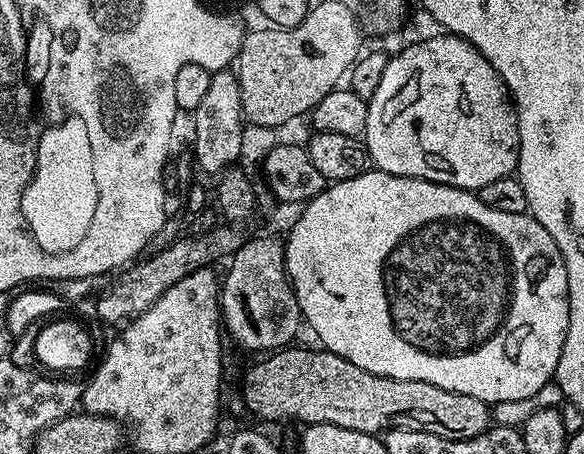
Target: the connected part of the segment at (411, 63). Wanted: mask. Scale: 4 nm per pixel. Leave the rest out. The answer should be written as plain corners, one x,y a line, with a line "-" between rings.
440,34
441,36
429,36
426,40
421,40
418,44
409,44
398,56
389,56
387,70
383,72
383,78
379,86
375,89
375,94
368,100
369,109
367,110
367,126
363,133
365,149
369,152
372,167
378,172
395,174
396,176
406,176
407,178
423,178
427,182
439,182
443,186
455,186
468,192
476,192
478,188
488,186
504,176
512,176
516,173
517,163
519,162
519,150
521,149
521,139
519,138
519,122
517,121
517,110
509,95
509,88
503,82
503,78
463,38
452,34

